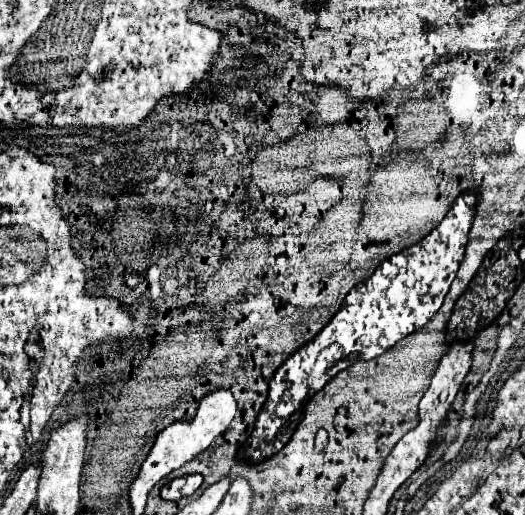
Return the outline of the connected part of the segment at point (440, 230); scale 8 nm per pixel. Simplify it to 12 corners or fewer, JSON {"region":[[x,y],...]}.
{"region":[[461,194],[277,370],[245,450],[279,452],[337,372],[423,328],[473,222]]}

